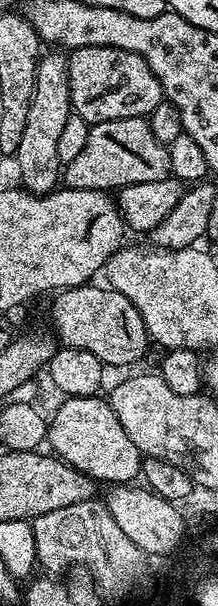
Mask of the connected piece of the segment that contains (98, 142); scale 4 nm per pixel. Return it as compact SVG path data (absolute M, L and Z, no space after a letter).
M143 116L92 125L82 152L63 165L64 187L96 192L112 193L139 182L159 182L169 175L168 147L151 134L149 121Z

